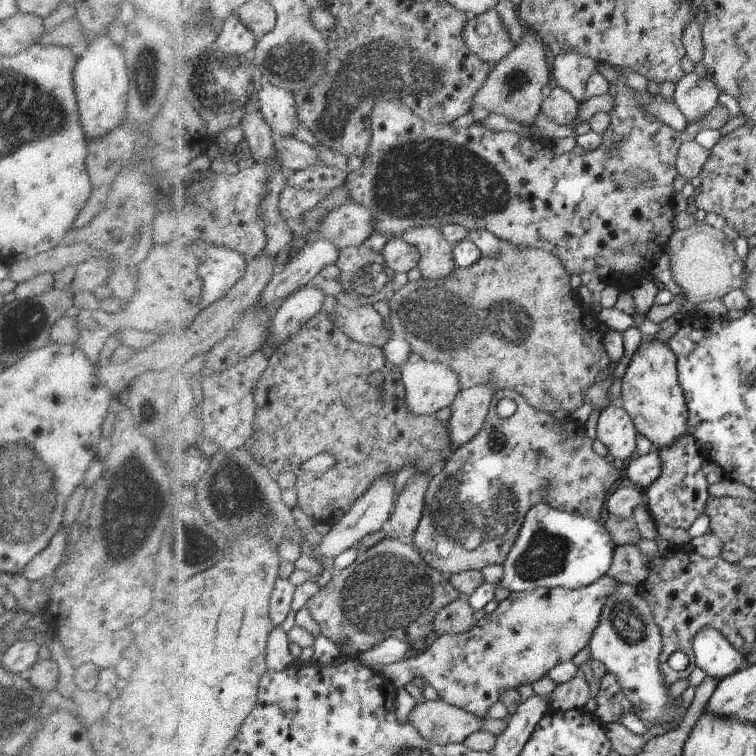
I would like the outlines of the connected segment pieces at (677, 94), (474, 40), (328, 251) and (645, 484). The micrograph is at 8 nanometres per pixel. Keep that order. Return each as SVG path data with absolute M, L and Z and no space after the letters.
M688 73L675 83L673 100L687 122L702 127L706 114L718 103L718 88L705 74Z
M495 8L477 17L470 17L465 24L464 39L470 52L490 65L499 63L515 48Z
M324 238L316 244L304 246L282 270L276 272L273 280L261 292L258 306L279 308L298 292L298 288L310 284L330 264L336 264L342 250Z
M652 448L649 453L627 461L623 479L645 491L662 474L662 460L658 451Z

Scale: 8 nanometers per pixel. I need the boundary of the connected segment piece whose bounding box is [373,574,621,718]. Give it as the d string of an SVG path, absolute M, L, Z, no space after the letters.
M606 574L592 585L579 589L538 587L526 592L511 592L508 598L498 604L495 611L486 613L470 630L460 634L443 634L435 638L428 649L422 650L422 654L392 666L377 664L373 669L382 673L394 689L416 682L431 684L446 704L471 712L478 718L486 718L488 708L496 703L502 688L512 688L516 684L516 689L522 684L533 684L554 666L572 661L592 640L593 633L601 622L605 602L620 585L620 581Z

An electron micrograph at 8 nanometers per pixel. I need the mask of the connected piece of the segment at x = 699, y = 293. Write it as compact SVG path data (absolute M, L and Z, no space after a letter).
M699 218L689 228L675 229L670 235L667 249L671 275L681 292L691 302L721 299L736 288L744 288L745 263L734 249L735 241L728 239L722 229L704 224Z

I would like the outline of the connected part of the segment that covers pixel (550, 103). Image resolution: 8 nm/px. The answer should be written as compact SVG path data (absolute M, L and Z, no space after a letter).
M556 87L551 90L548 97L543 98L540 110L552 124L566 125L574 122L578 116L579 102L563 88Z

